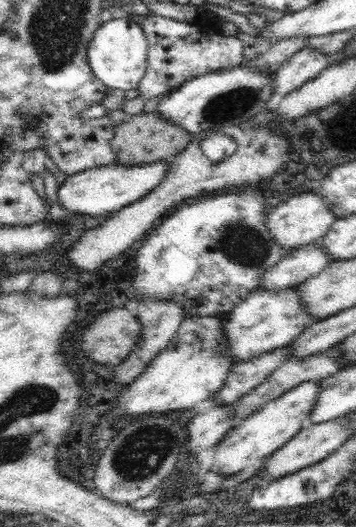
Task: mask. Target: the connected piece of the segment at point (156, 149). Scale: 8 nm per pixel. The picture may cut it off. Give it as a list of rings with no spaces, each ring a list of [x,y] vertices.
[[[141,110],[128,116],[123,123],[115,127],[110,144],[117,153],[117,162],[125,165],[144,164],[163,158],[173,159],[191,143],[192,135],[187,129],[177,127],[175,122],[161,116],[156,110]]]

